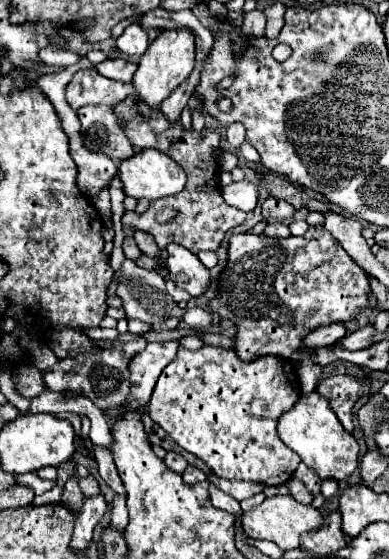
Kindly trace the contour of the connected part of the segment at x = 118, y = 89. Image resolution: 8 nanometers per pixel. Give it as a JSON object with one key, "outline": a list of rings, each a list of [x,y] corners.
{"outline":[[[95,68],[79,70],[67,86],[67,102],[73,110],[79,110],[81,106],[89,104],[115,106],[117,102],[125,100],[129,94],[135,94],[131,82],[127,84],[105,78]]]}

